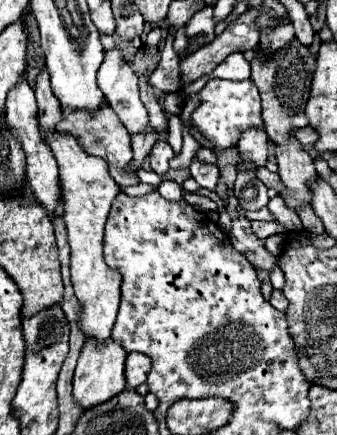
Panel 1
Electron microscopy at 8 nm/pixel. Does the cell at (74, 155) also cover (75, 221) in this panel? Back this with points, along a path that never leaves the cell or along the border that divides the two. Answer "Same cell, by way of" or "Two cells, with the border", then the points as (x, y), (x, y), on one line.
Same cell, by way of (79, 183)

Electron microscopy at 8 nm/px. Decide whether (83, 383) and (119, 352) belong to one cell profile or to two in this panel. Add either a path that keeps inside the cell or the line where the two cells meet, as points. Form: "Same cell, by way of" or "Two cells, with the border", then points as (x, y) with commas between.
Same cell, by way of (97, 379)

